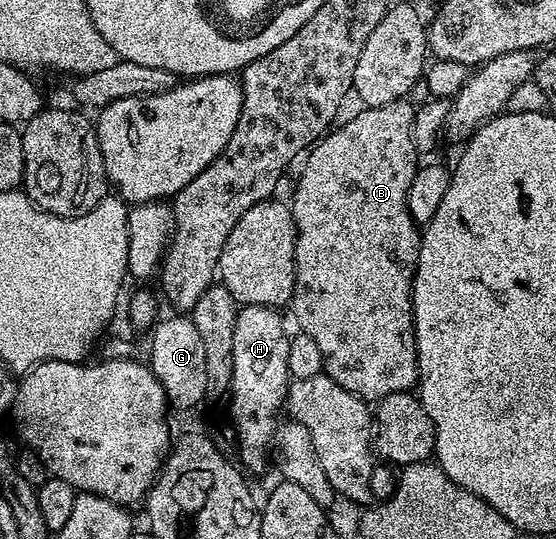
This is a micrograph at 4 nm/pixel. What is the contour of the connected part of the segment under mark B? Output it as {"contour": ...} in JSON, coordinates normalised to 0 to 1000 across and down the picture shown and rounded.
{"contour":[[[721,186],[709,193],[647,200],[628,226],[613,224],[603,237],[592,239],[590,247],[552,280],[545,295],[547,317],[532,338],[532,354],[527,356],[525,367],[522,365],[525,406],[532,417],[532,518],[522,577],[525,575],[534,601],[540,603],[534,605],[538,618],[558,623],[558,631],[572,636],[572,647],[579,651],[583,692],[615,720],[622,720],[622,727],[642,731],[664,750],[674,750],[709,727],[739,725],[755,699],[748,659],[748,603],[741,577],[741,521],[748,510],[759,427],[737,401],[730,378],[730,356],[737,349],[737,334],[745,334],[752,306],[752,288],[741,258],[748,197],[737,191],[739,187]]]}

